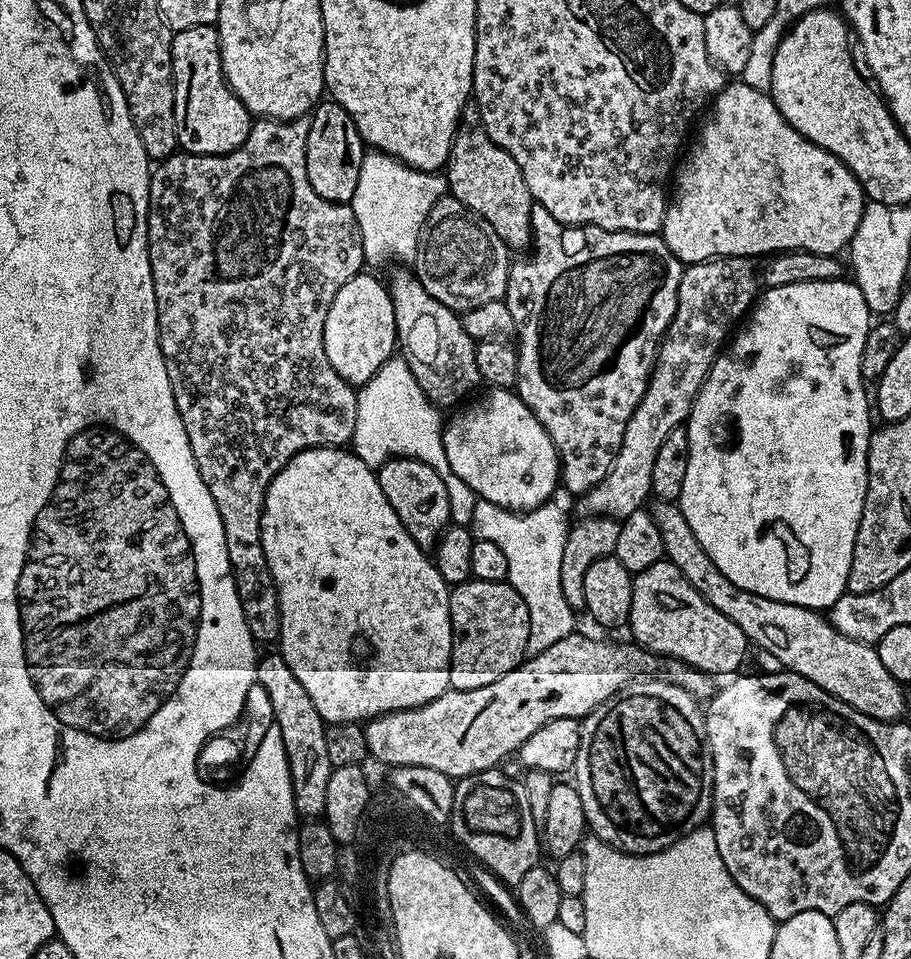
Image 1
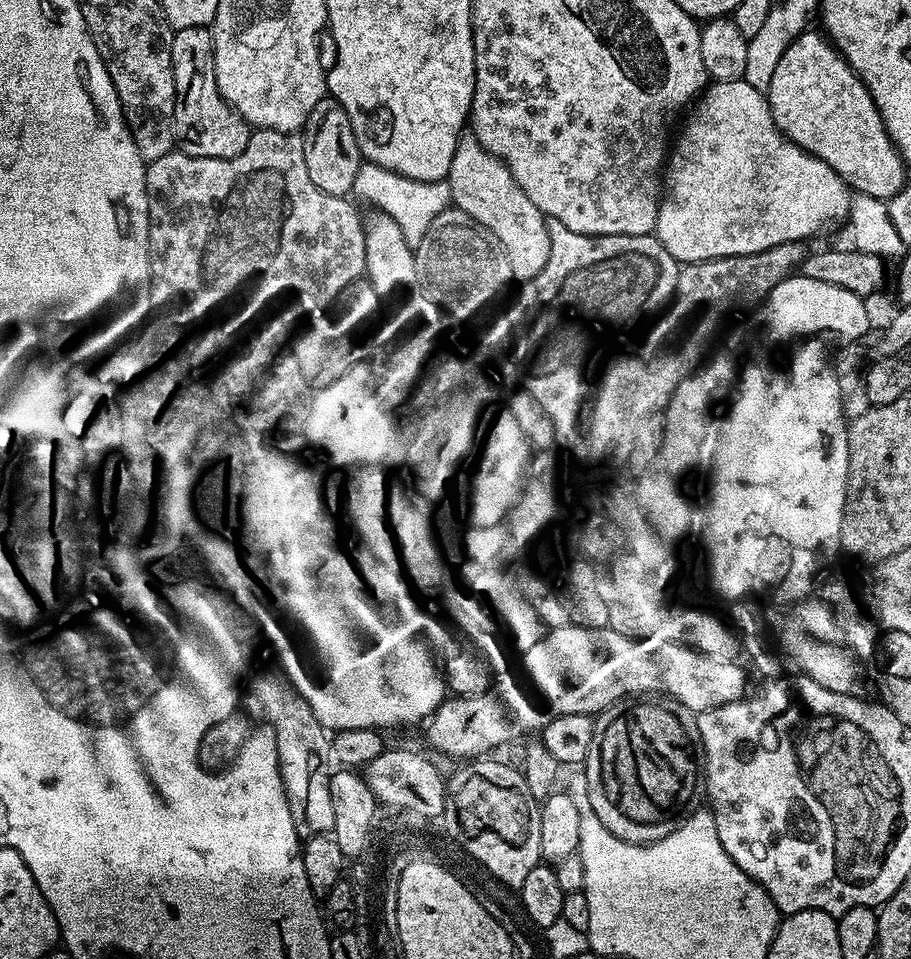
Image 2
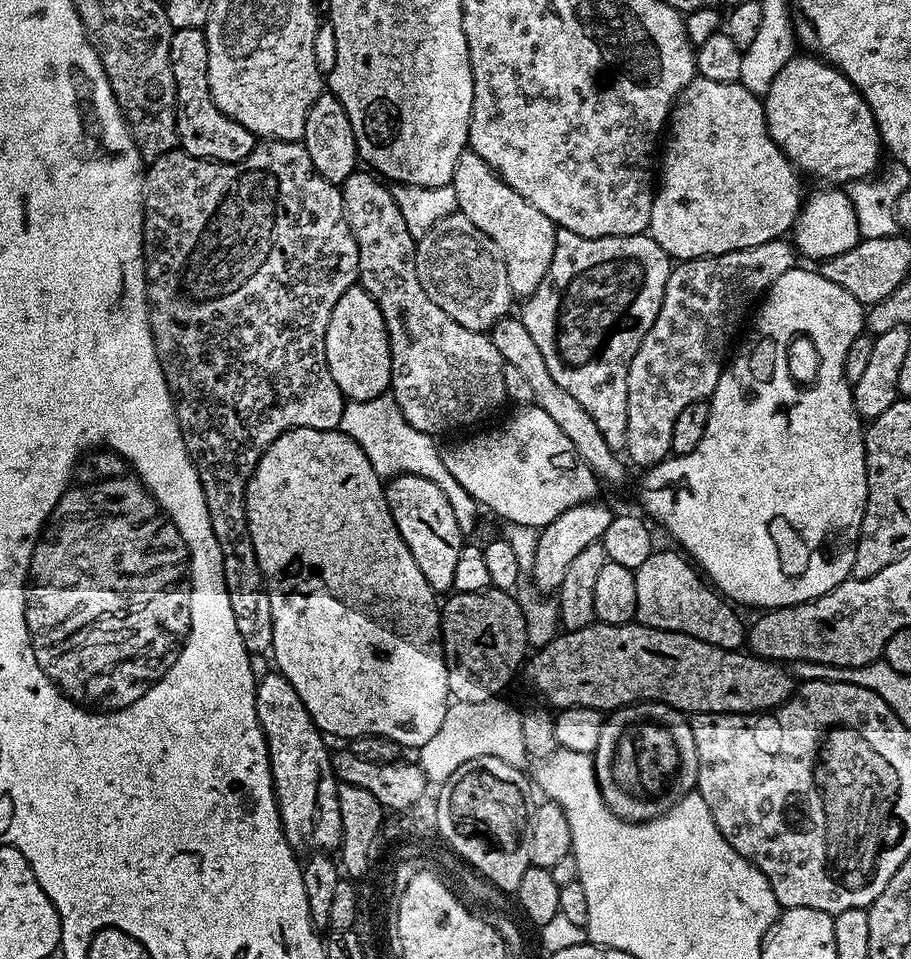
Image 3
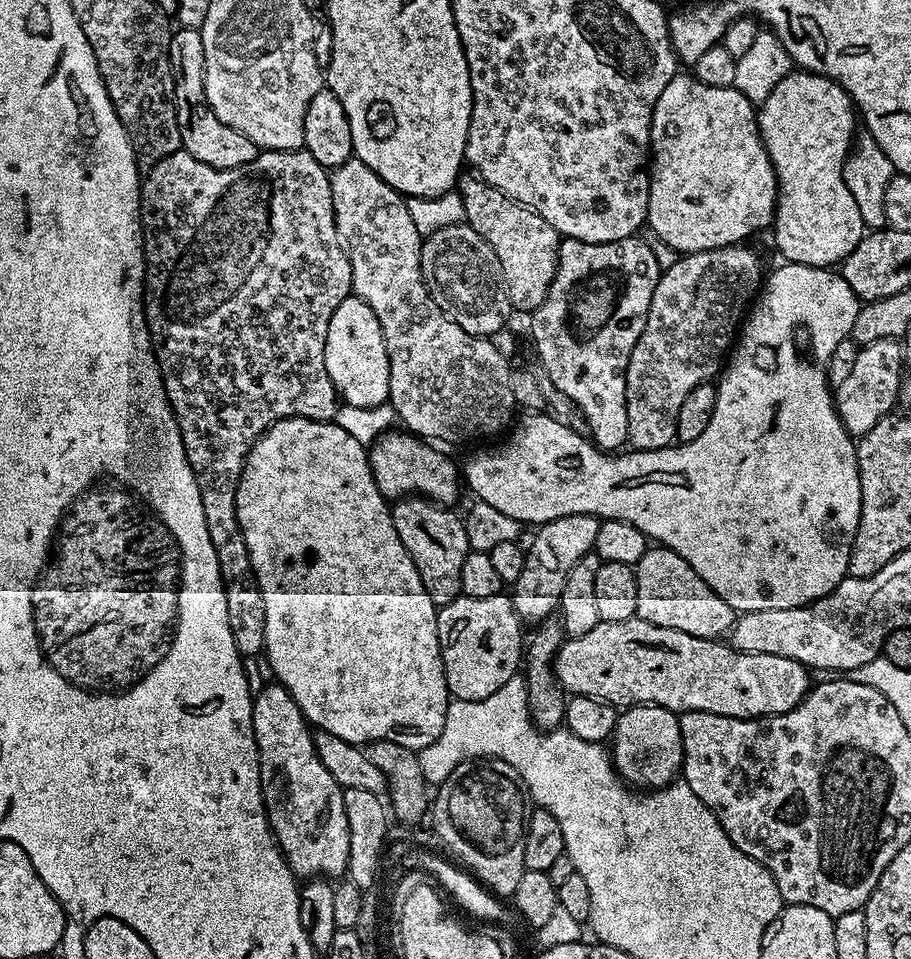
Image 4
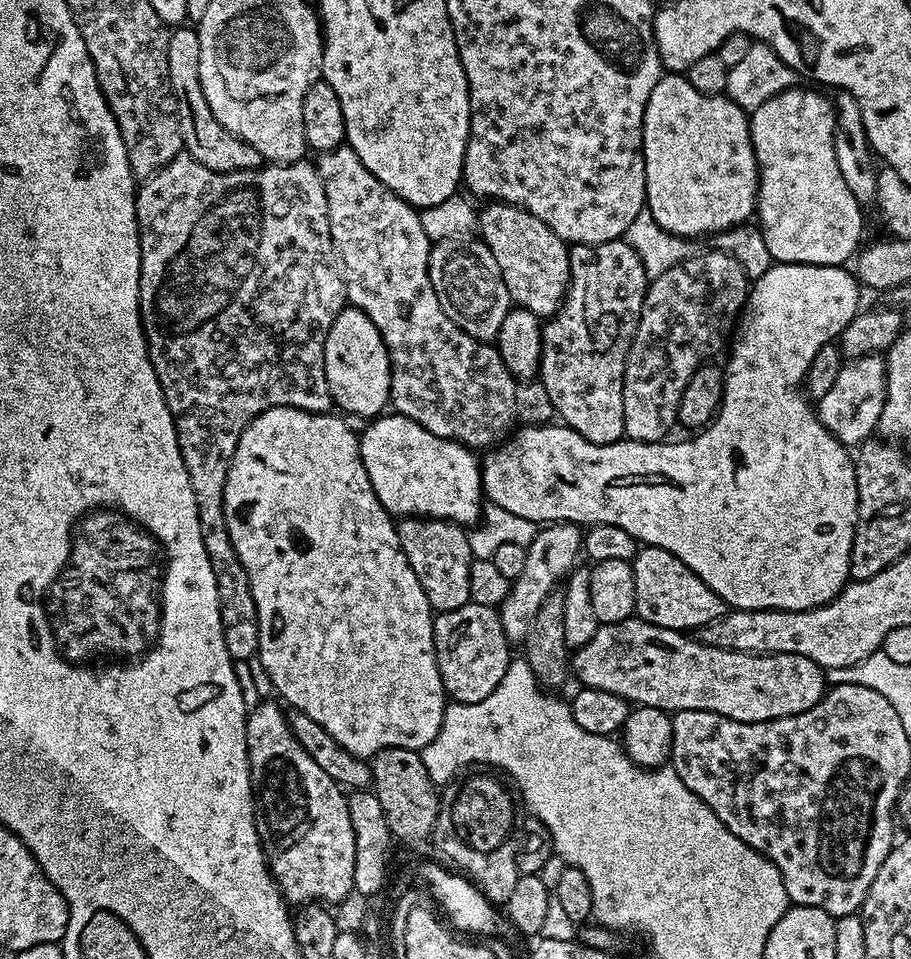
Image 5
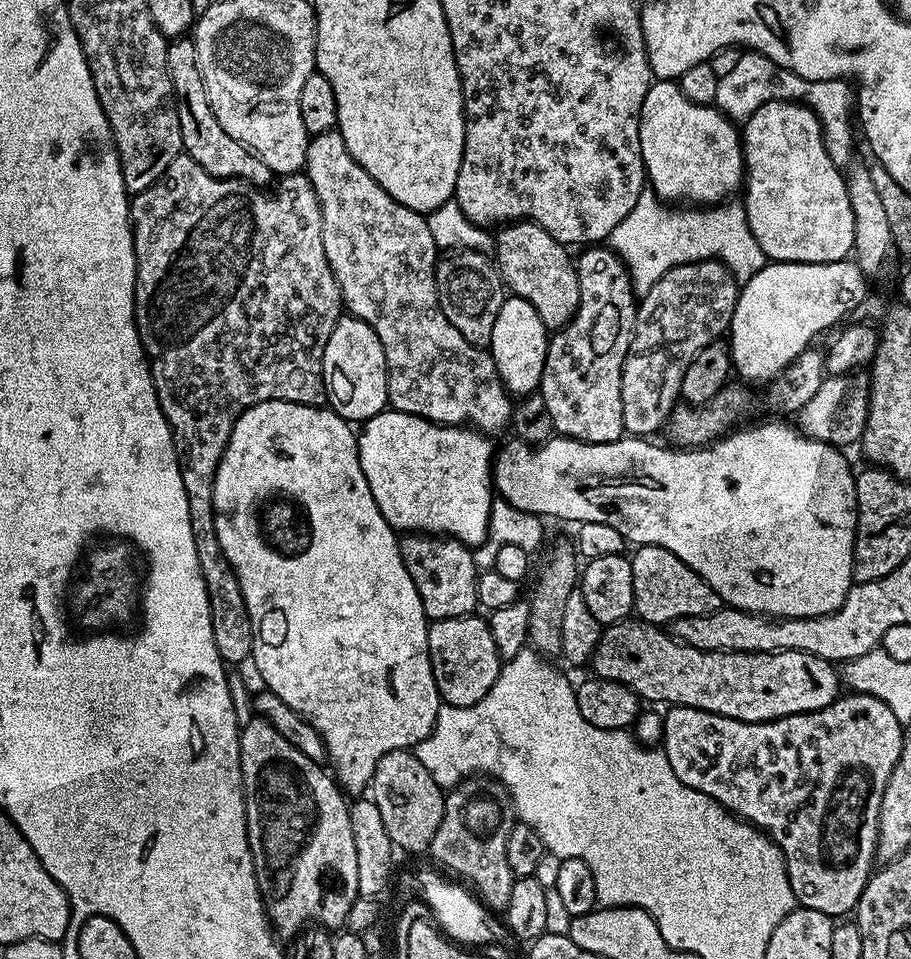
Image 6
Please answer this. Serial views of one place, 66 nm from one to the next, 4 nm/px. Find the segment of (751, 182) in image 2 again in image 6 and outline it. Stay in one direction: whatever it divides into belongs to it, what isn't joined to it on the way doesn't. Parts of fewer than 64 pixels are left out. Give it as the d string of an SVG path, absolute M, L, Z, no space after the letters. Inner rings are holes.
M656 80L646 90L646 98L642 102L642 110L640 111L638 138L642 146L642 158L644 159L644 171L646 173L647 183L650 185L651 191L655 192L656 195L665 202L687 202L692 206L715 206L721 202L727 201L729 197L731 197L728 196L731 192L737 191L736 193L739 193L742 185L745 183L746 165L744 163L744 145L737 125L729 120L719 108L712 104L690 102L690 98L686 98L686 94L682 94L680 85L676 80Z

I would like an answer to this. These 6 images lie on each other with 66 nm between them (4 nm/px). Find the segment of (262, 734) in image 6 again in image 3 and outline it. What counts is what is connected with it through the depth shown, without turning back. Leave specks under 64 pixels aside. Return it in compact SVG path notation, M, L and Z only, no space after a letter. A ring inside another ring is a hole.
M271 671L256 681L256 713L266 738L284 837L297 853L331 853L340 846L342 813L338 811L338 779L332 771L332 756L324 745L326 736L310 718L298 690L280 671Z

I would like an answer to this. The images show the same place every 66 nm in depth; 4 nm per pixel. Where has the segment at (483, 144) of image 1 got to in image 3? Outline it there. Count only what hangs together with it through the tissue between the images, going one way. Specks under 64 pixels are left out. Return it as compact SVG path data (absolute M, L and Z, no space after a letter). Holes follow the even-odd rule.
M465 150L458 158L458 166L454 166L454 178L451 182L456 192L456 206L460 213L482 234L494 238L494 246L502 250L502 258L506 262L506 279L509 282L513 297L527 298L542 286L542 278L546 278L546 270L550 270L550 262L554 258L557 227L542 210L530 206L518 190L510 190L506 182L478 154Z

